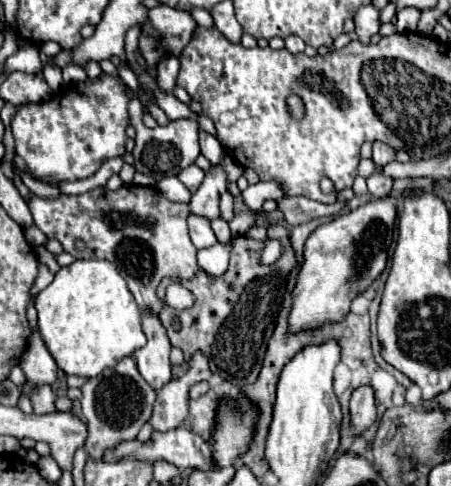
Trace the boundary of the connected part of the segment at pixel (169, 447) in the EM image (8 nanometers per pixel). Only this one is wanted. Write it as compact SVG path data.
M176 427L172 431L154 431L152 437L142 443L138 439L130 439L130 441L122 441L118 445L114 445L112 449L106 449L102 455L102 461L120 461L120 459L138 459L138 461L146 461L150 465L154 465L156 461L168 461L172 465L176 465L178 469L210 469L212 467L212 447L208 441L204 441L200 435L196 435L194 431L190 431L188 427Z

